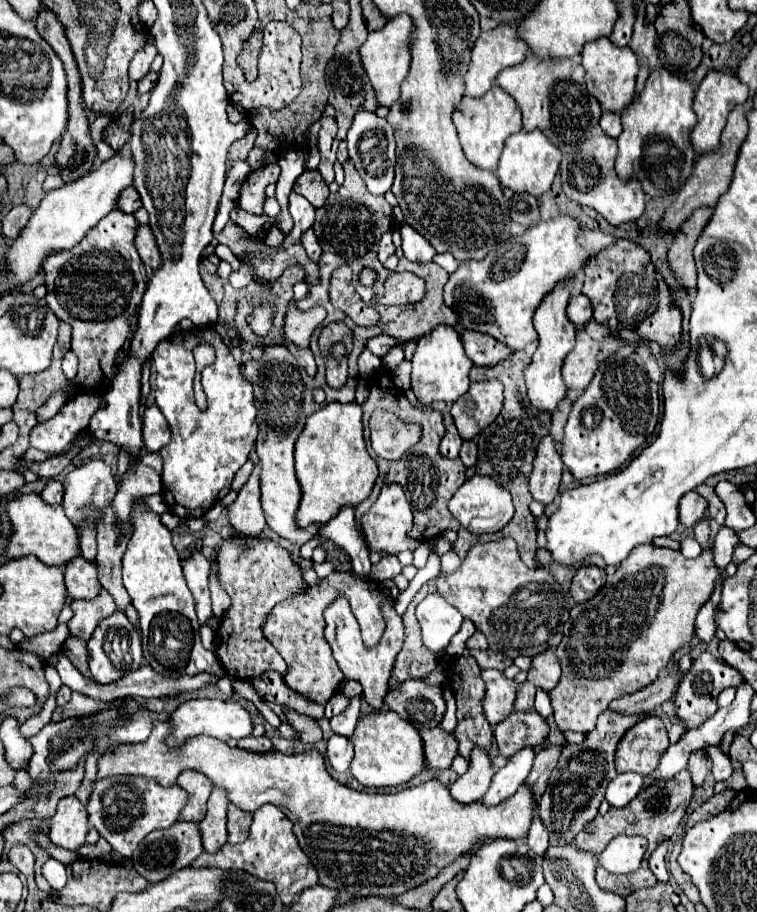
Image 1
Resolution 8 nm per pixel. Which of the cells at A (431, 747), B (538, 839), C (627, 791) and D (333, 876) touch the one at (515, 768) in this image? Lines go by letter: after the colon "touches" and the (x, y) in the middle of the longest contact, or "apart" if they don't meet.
A: apart
B: apart
C: apart
D: touches (502, 801)

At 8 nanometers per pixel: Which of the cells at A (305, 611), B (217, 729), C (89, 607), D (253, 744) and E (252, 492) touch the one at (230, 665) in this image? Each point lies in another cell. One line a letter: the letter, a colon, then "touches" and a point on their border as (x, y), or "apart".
A: touches (269, 640)
B: apart
C: apart
D: apart
E: touches (244, 540)

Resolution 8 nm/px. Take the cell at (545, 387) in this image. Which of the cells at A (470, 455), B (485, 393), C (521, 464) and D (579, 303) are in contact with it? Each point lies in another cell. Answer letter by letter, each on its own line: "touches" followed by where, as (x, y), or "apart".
A: apart
B: apart
C: touches (528, 395)
D: touches (567, 314)

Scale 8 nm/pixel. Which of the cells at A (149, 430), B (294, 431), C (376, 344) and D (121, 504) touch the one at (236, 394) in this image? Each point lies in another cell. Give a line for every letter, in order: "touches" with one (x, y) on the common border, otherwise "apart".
A: touches (168, 425)
B: touches (254, 403)
C: apart
D: touches (161, 483)

